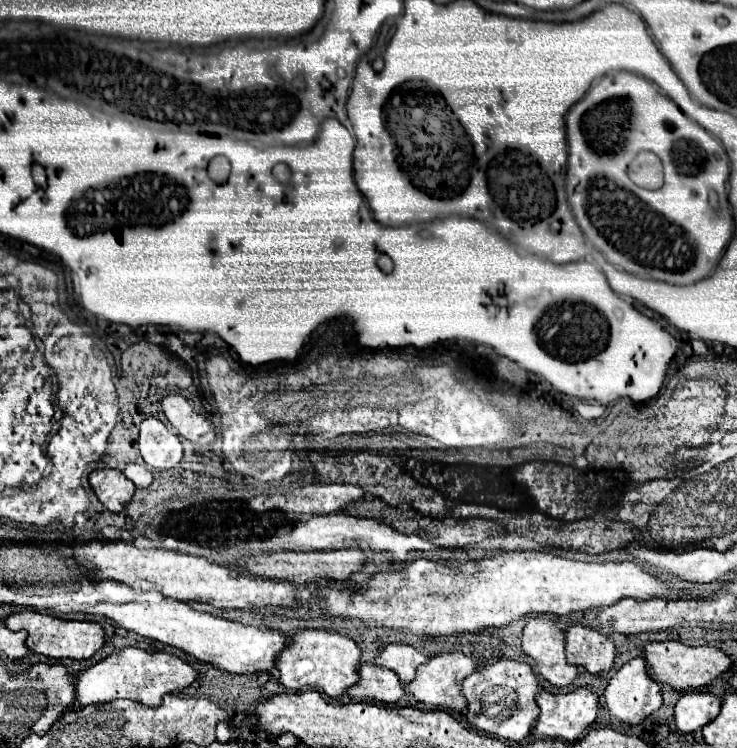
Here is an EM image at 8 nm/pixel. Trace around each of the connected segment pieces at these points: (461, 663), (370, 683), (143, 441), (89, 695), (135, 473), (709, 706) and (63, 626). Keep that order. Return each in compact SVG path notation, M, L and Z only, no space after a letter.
M443 652L433 656L427 664L419 666L415 680L407 686L407 690L423 704L431 704L435 708L461 712L467 708L467 700L461 694L461 680L465 680L469 674L475 672L475 662L471 656L465 656L461 652Z
M361 664L359 666L359 684L347 690L349 696L361 698L361 700L377 700L387 706L397 704L407 692L403 682L393 674L393 670L387 670L383 666L375 664Z
M149 416L139 428L139 450L145 464L169 470L183 458L183 446L177 434L173 434L161 420Z
M127 646L107 656L105 660L97 662L95 666L87 668L85 672L77 674L77 684L75 684L77 700L75 700L73 710L79 710L89 704L111 702L115 698L129 698L129 700L139 700L145 706L159 706L165 694L181 692L197 678L197 674L199 672L189 662L181 660L175 654L147 652L141 648Z
M127 464L127 468L123 470L123 474L137 486L137 488L145 488L153 482L153 474L151 470L147 470L141 464Z
M709 692L683 694L675 704L675 724L679 732L695 732L701 730L707 722L711 722L721 708L721 700L717 700Z
M33 610L9 614L5 618L5 626L9 630L25 630L27 632L27 648L31 652L43 654L47 658L75 658L85 660L95 654L103 646L103 630L95 622L81 622L81 620L63 620L49 614L39 614Z

